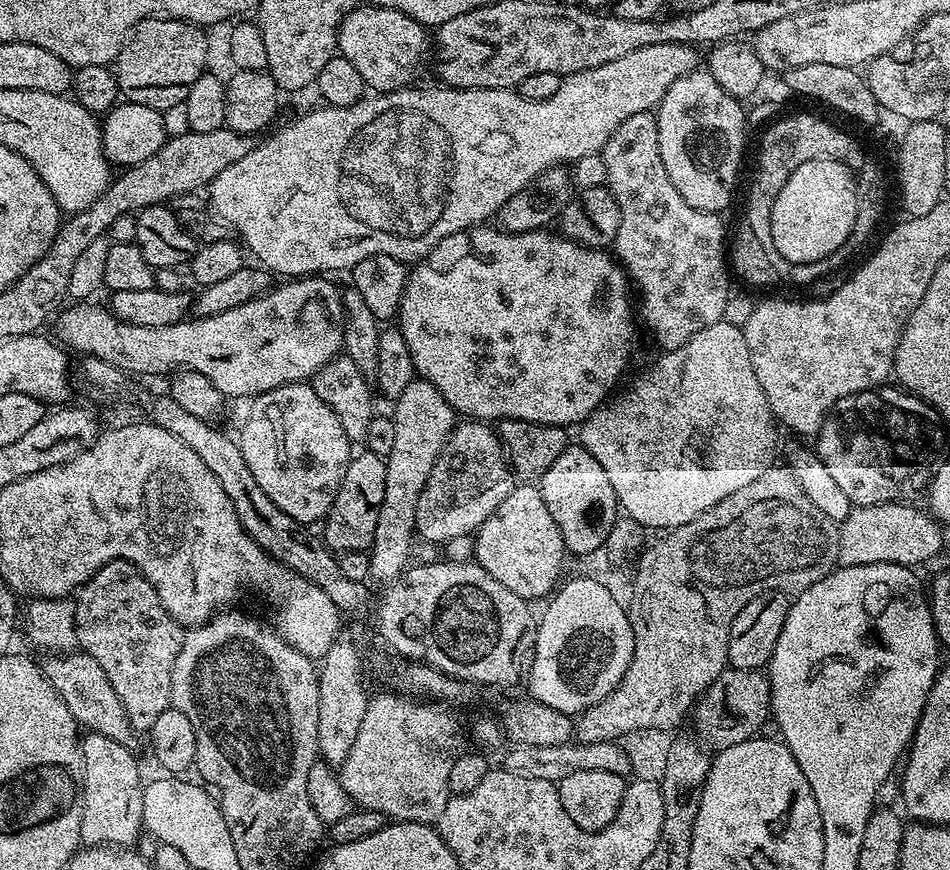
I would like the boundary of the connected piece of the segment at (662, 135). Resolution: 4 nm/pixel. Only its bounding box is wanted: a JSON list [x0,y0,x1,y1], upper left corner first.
[655,70,744,213]

